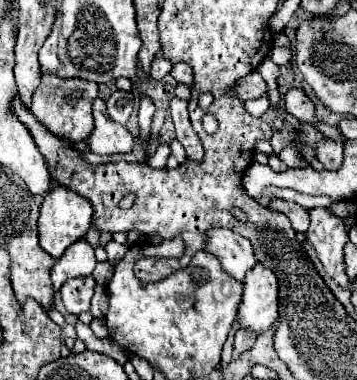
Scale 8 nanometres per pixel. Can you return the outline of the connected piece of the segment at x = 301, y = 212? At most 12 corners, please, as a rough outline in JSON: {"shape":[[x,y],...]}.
{"shape":[[271,199],[267,209],[285,213],[295,231],[305,233],[309,213],[303,207]]}

